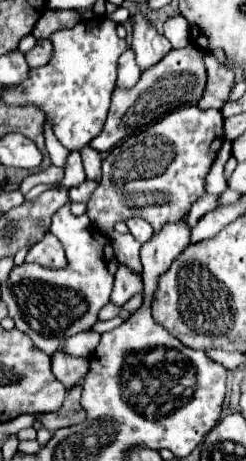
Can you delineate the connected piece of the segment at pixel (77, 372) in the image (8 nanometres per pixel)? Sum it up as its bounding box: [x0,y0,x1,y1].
[51,349,89,389]

